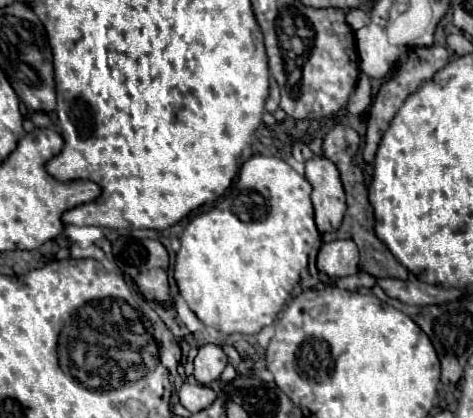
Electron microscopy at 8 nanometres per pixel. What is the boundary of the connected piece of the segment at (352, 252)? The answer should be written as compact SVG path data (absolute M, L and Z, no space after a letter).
M352 240L324 242L318 252L318 270L330 278L358 272L358 248Z

